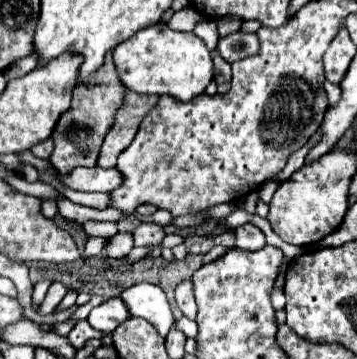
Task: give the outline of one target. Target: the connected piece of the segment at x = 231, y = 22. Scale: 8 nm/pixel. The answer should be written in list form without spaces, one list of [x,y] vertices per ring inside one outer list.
[[[223,17],[223,19],[219,19],[219,21],[217,21],[219,37],[225,37],[225,35],[229,35],[229,33],[239,31],[241,23],[243,23],[243,21],[241,21],[239,17]]]

